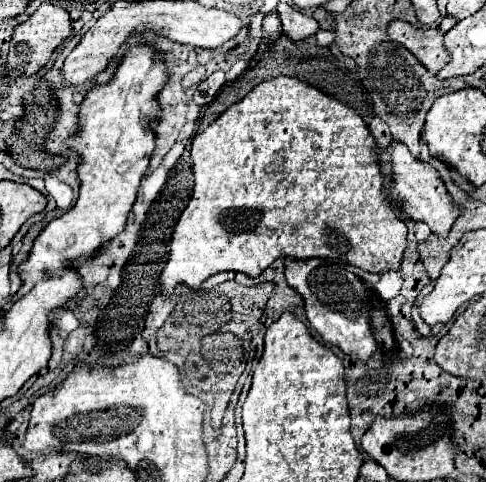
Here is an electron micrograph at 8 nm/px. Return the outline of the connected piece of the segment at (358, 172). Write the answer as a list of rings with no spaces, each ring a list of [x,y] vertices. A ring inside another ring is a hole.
[[[277,76],[271,80],[265,80],[257,84],[243,100],[231,104],[213,124],[209,124],[203,132],[195,136],[191,142],[191,160],[193,160],[193,194],[187,204],[187,208],[181,212],[175,228],[173,238],[169,242],[169,258],[165,262],[165,268],[161,272],[161,290],[171,296],[173,288],[183,282],[185,286],[199,288],[209,276],[223,272],[223,270],[235,270],[243,272],[251,278],[259,276],[265,268],[269,268],[277,258],[295,258],[295,260],[307,260],[307,258],[337,258],[345,260],[357,268],[363,268],[367,272],[387,272],[397,270],[401,266],[403,254],[407,250],[407,226],[397,216],[393,204],[387,200],[383,174],[379,168],[379,154],[381,148],[375,144],[375,138],[371,136],[369,128],[365,126],[363,118],[345,106],[343,102],[323,94],[321,90],[299,82],[297,78]]]

